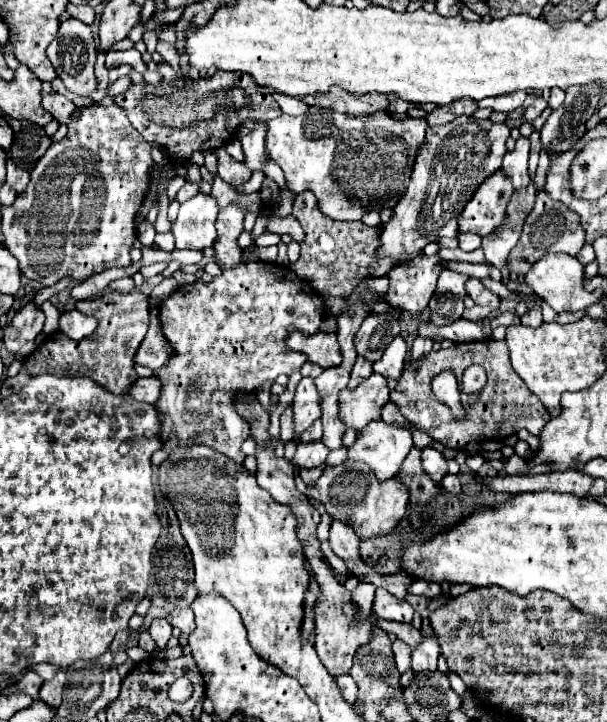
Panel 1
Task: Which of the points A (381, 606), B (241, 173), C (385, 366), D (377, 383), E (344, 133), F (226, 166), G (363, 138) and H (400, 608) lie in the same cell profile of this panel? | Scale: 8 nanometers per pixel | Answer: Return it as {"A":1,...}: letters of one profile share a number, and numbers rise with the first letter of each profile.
{"A":1,"B":2,"C":3,"D":4,"E":5,"F":2,"G":5,"H":1}

